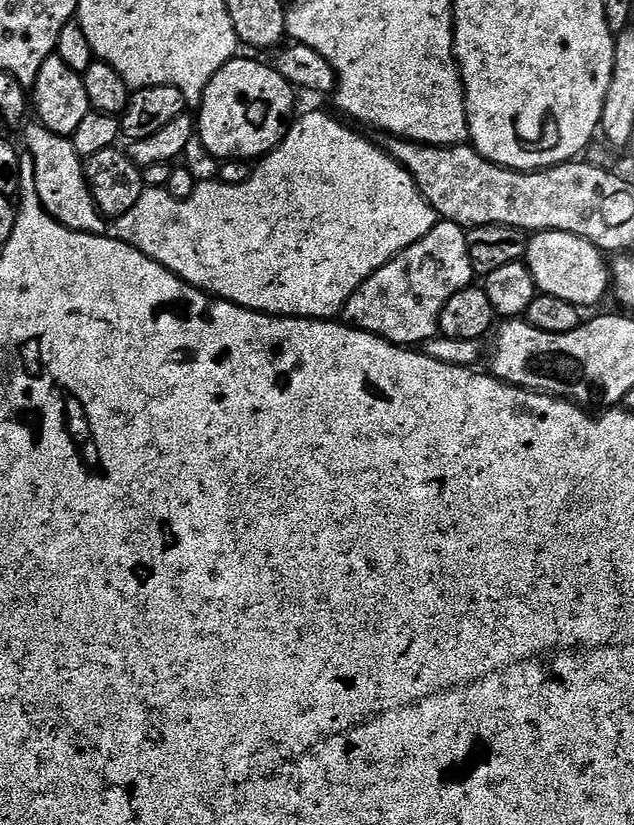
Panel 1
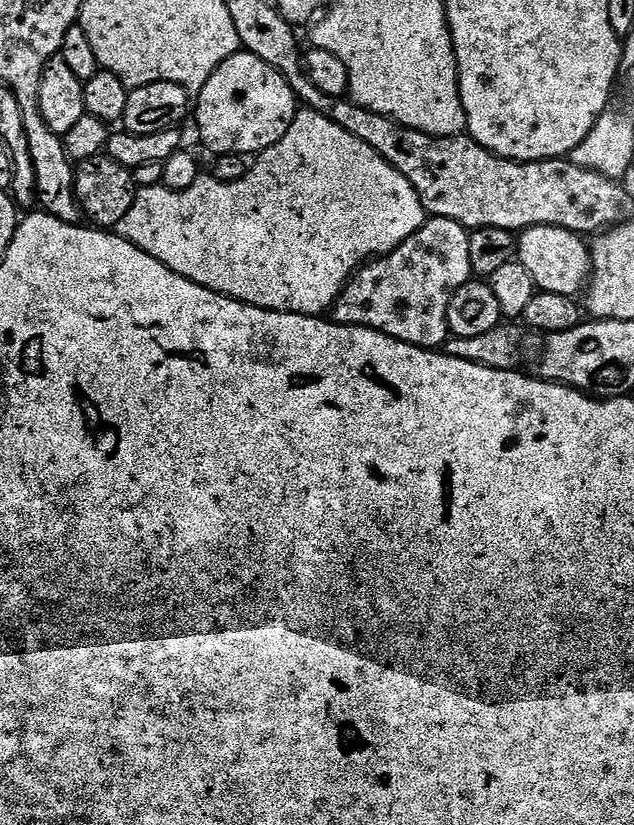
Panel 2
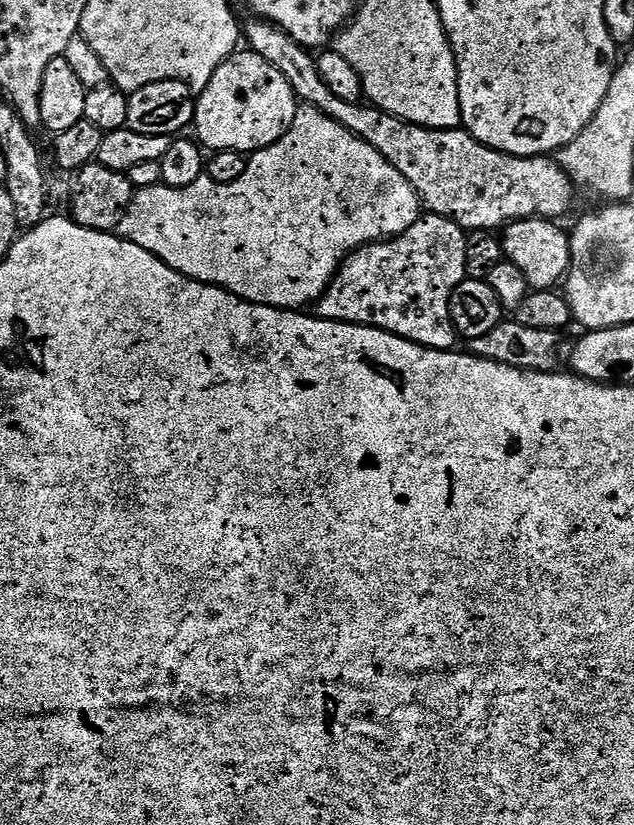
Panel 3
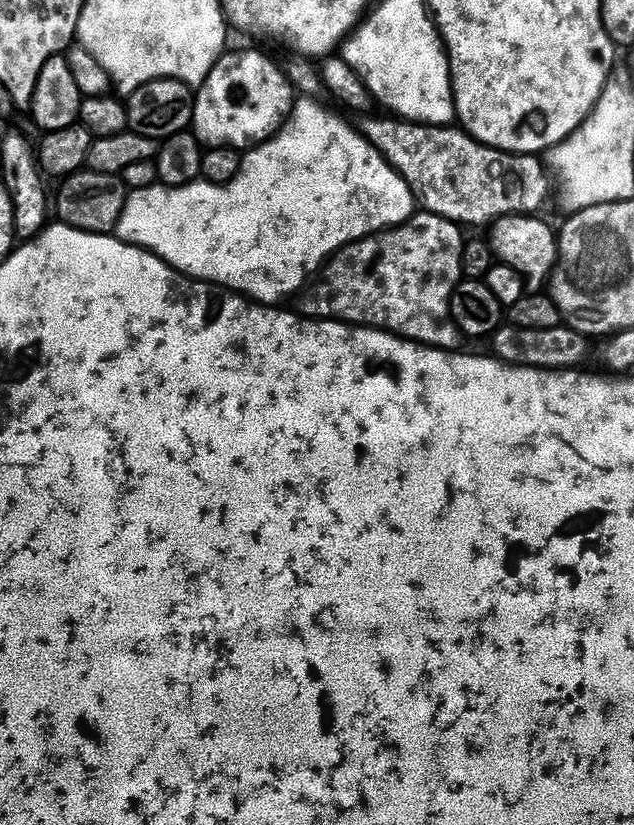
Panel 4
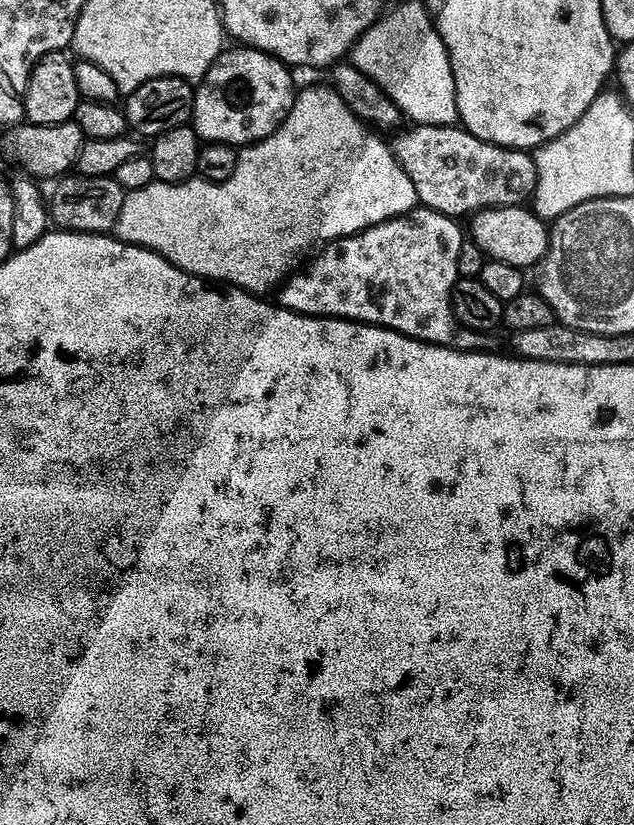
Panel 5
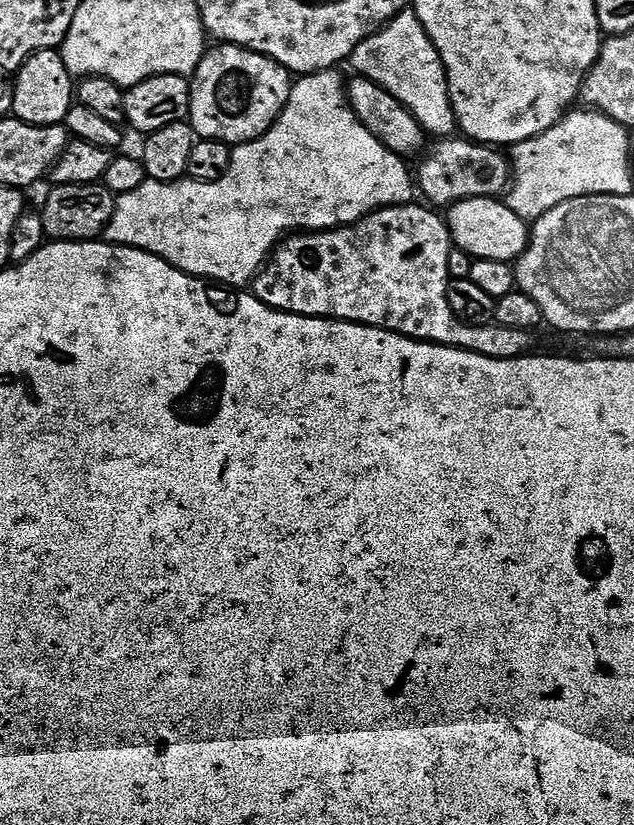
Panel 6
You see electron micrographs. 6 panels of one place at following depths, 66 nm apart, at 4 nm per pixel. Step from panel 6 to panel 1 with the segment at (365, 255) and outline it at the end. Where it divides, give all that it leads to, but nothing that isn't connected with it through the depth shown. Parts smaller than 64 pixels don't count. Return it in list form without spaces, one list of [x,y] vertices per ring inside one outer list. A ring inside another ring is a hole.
[[[440,220],[430,230],[430,234],[426,234],[426,238],[414,242],[414,246],[402,250],[390,263],[370,274],[370,278],[366,278],[366,282],[362,282],[362,286],[358,286],[358,290],[354,290],[348,299],[342,316],[351,327],[380,336],[391,344],[423,346],[436,339],[440,330],[440,315],[446,302],[450,302],[458,290],[469,287],[473,280],[467,231],[459,224]]]

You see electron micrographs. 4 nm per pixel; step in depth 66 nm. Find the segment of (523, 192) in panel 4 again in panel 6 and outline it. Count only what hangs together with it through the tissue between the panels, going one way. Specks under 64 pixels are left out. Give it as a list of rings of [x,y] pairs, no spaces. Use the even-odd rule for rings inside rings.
[[[440,138],[436,145],[427,149],[426,155],[419,161],[418,188],[424,191],[429,205],[444,204],[451,206],[466,198],[499,197],[510,188],[512,170],[510,160],[503,151],[487,144],[477,144],[467,138]],[[432,148],[432,149],[431,149]],[[428,156],[428,157],[427,157]],[[425,159],[425,160],[424,160]],[[424,160],[424,161],[423,161]],[[501,192],[501,193],[500,193]]]

